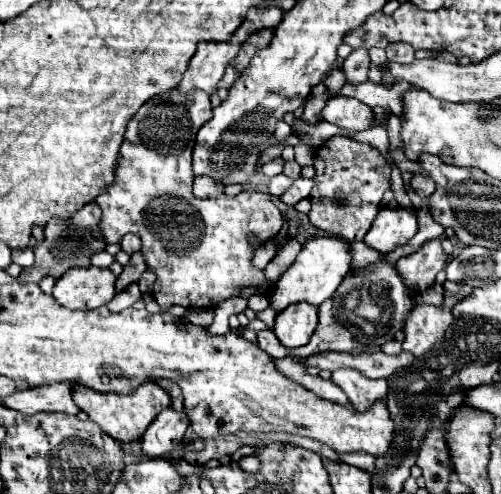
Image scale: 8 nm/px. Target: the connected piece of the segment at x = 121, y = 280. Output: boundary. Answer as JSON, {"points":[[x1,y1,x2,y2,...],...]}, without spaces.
{"points":[[135,252,135,254,131,256,129,264,123,266,123,272,117,276,117,292,123,290,127,284,139,280,141,274,145,272,145,268,147,268,147,264,145,264,145,260,143,260,143,254,141,254,141,252]]}

